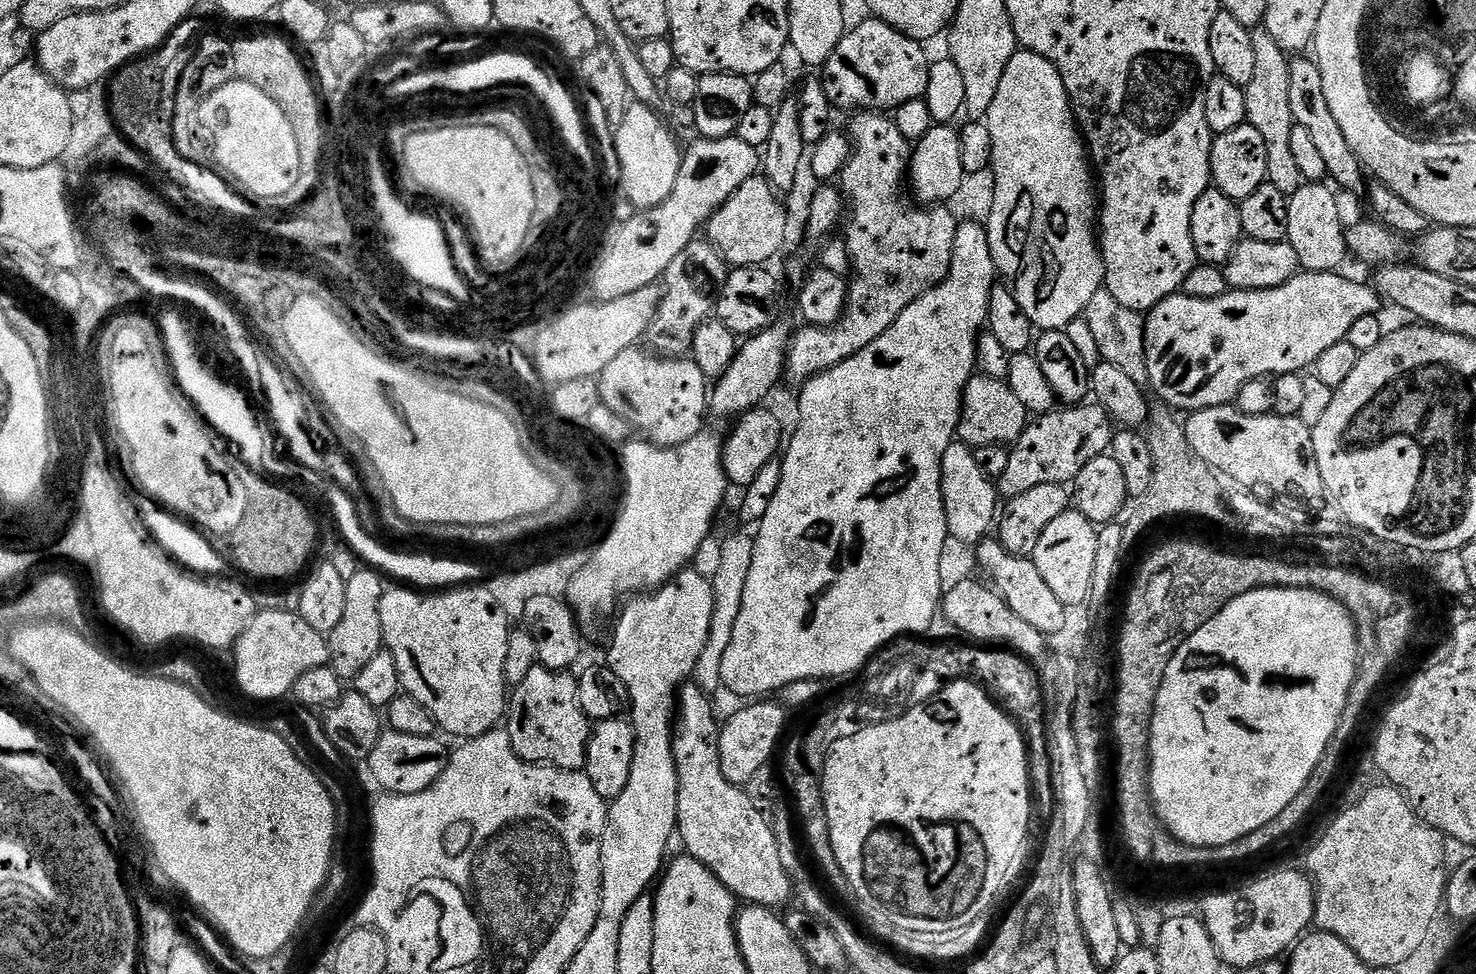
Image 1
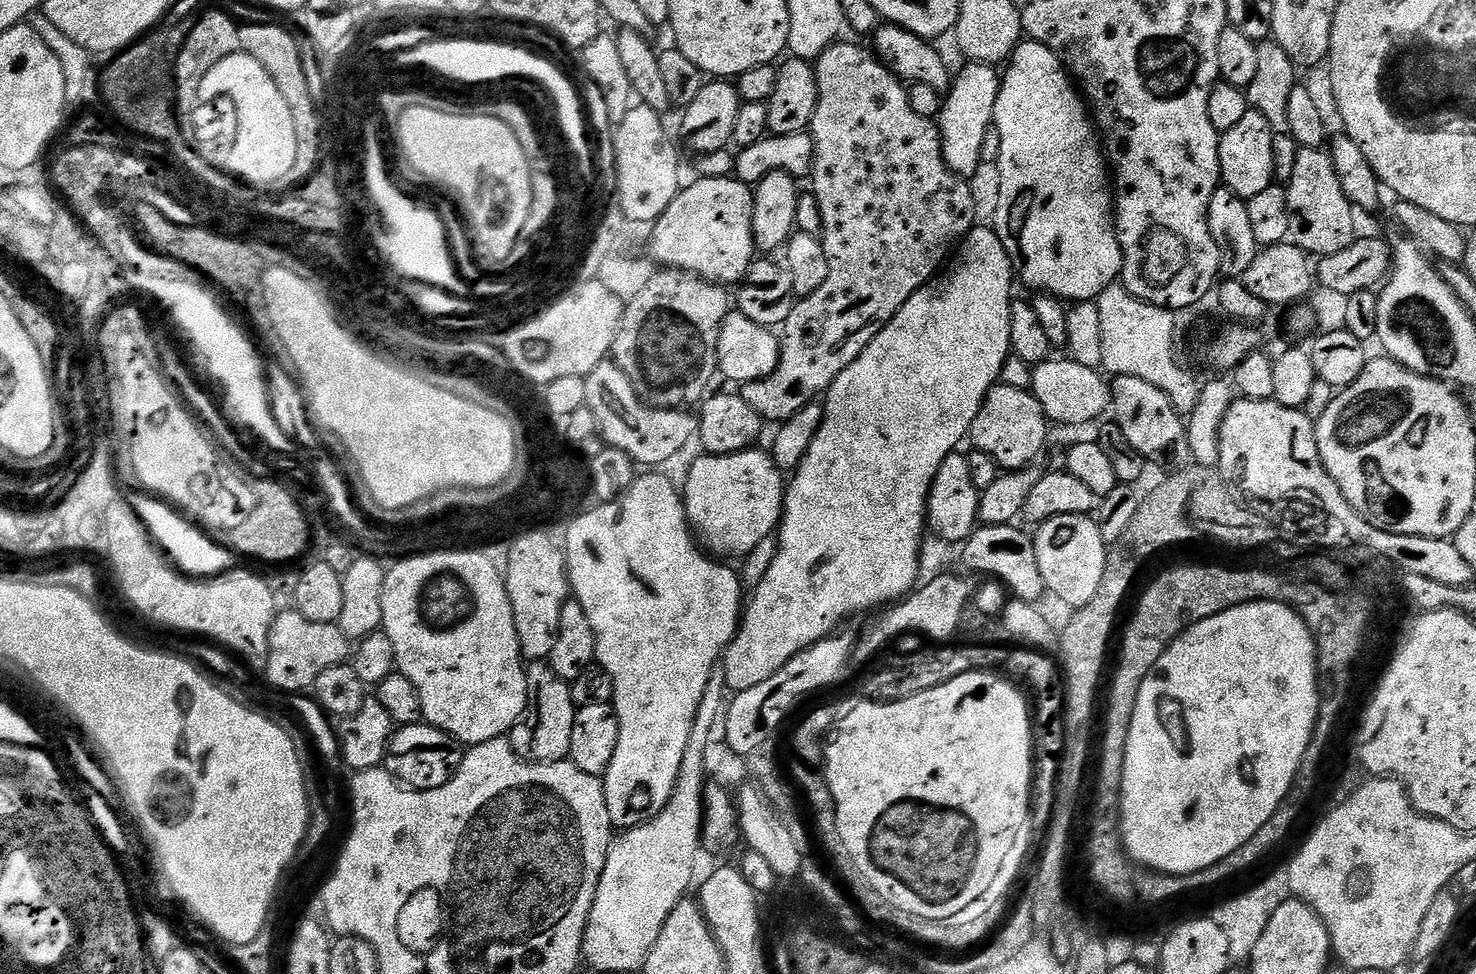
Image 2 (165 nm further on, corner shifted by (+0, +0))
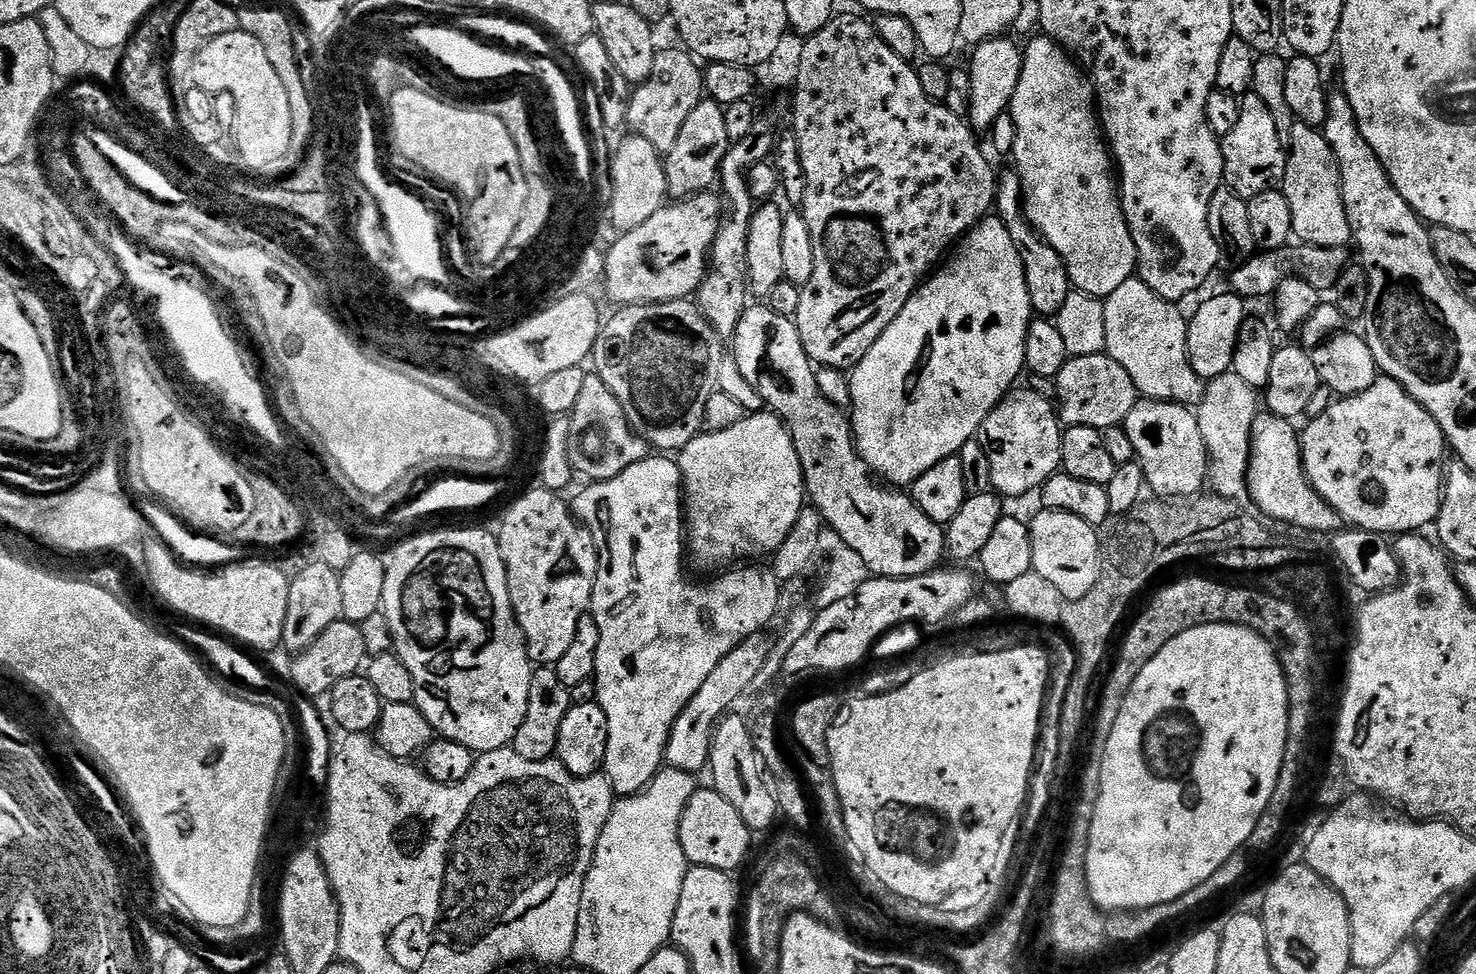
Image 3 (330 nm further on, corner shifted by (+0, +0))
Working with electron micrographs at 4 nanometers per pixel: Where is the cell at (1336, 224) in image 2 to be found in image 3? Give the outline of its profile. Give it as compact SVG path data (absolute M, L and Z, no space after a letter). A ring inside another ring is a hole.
M1293 123L1292 134L1287 137L1286 151L1288 161L1282 181L1282 191L1286 202L1290 202L1290 218L1292 219L1292 235L1299 243L1314 246L1334 246L1342 248L1353 243L1352 227L1346 218L1346 206L1340 189L1340 167L1336 161L1334 150L1326 142L1323 131L1311 128L1308 124Z

